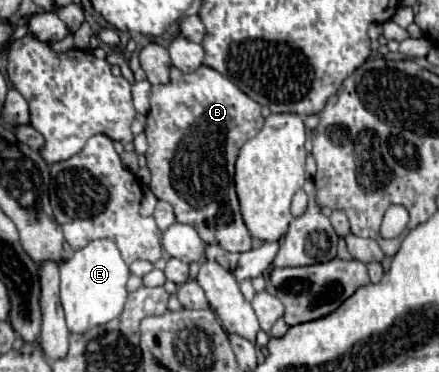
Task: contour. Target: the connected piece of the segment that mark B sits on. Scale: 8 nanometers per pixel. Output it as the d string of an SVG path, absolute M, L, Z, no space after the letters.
M201 65L193 73L183 73L171 67L171 81L165 85L151 87L151 109L147 113L145 135L149 149L145 153L147 167L151 171L151 191L157 199L167 201L175 209L179 223L193 225L205 243L217 243L225 251L247 251L251 249L251 235L241 219L239 201L235 195L235 159L241 145L255 137L263 127L261 105L247 97L237 85L211 67Z

